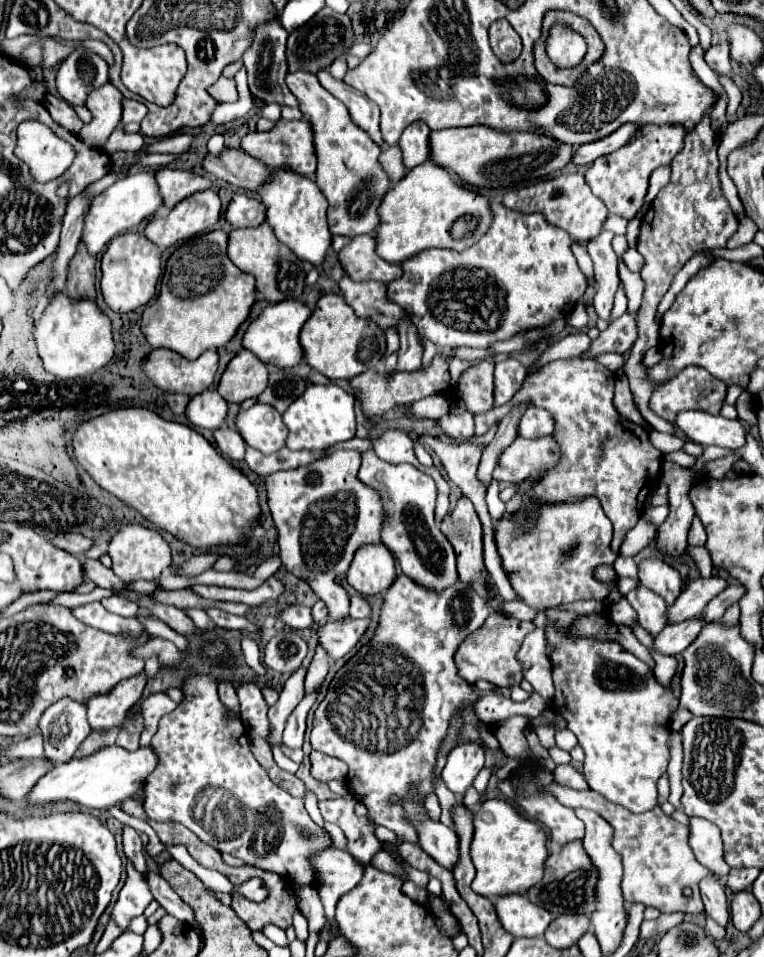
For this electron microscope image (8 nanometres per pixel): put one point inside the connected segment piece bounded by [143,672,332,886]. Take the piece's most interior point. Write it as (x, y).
(207, 779)

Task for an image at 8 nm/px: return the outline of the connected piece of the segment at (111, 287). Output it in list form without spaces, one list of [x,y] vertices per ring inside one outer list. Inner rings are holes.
[[[126,232],[112,238],[102,256],[100,270],[100,290],[106,304],[114,312],[132,312],[148,304],[156,294],[156,284],[162,272],[162,250],[154,242],[150,242],[142,232]]]

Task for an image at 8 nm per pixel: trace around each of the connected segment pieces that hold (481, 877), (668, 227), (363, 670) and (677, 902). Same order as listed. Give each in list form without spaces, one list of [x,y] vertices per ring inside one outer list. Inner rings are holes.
[[[484,800],[474,814],[474,840],[470,856],[476,866],[472,890],[486,898],[500,898],[504,894],[526,894],[544,876],[544,862],[548,858],[546,834],[536,824],[524,818],[516,804],[508,800]]]
[[[702,118],[688,134],[684,142],[684,150],[672,160],[672,178],[666,188],[654,198],[650,210],[642,216],[640,236],[638,236],[638,252],[644,256],[644,266],[640,276],[646,284],[642,306],[638,310],[638,340],[634,342],[632,354],[624,364],[624,372],[630,380],[630,390],[634,400],[640,408],[644,420],[658,432],[674,432],[674,426],[656,416],[648,408],[648,400],[652,396],[652,386],[648,386],[646,368],[642,364],[642,354],[658,344],[658,322],[656,322],[656,306],[670,288],[676,272],[696,254],[702,250],[724,248],[728,238],[738,228],[738,218],[732,212],[728,200],[722,194],[720,180],[718,180],[718,142],[716,134],[710,128],[710,120]]]
[[[398,574],[396,582],[386,590],[382,598],[380,620],[372,640],[366,646],[362,646],[334,674],[324,700],[318,704],[314,712],[314,726],[310,732],[312,748],[340,758],[348,764],[348,790],[354,794],[358,802],[362,802],[368,808],[368,818],[372,818],[372,822],[390,828],[402,842],[418,842],[416,828],[412,826],[412,822],[408,822],[402,802],[412,790],[420,794],[420,804],[424,804],[426,796],[434,792],[436,756],[442,742],[446,740],[450,722],[456,716],[456,712],[462,716],[458,744],[474,742],[484,746],[478,730],[480,720],[474,712],[474,704],[480,696],[472,690],[468,682],[464,682],[458,676],[454,654],[460,642],[484,624],[488,614],[490,610],[486,606],[486,600],[474,586],[458,582],[456,586],[436,594],[424,590],[422,586],[416,586],[416,582],[412,582],[406,574]],[[390,670],[406,670],[406,678],[400,678],[400,682],[396,684],[394,698],[390,698]],[[392,796],[396,796],[396,802],[390,802]]]
[[[526,782],[518,786],[518,796],[530,796],[534,792],[548,792],[558,798],[560,804],[576,804],[580,808],[588,808],[598,812],[604,820],[608,820],[614,828],[614,840],[612,846],[616,852],[620,852],[624,862],[624,878],[622,878],[622,892],[624,900],[628,902],[642,902],[646,906],[654,906],[660,912],[684,912],[684,914],[700,914],[704,910],[698,882],[708,874],[706,866],[700,866],[694,852],[688,846],[688,828],[680,822],[666,816],[660,806],[656,806],[650,812],[632,814],[630,810],[608,802],[602,794],[596,794],[594,790],[572,790],[566,786],[560,786],[552,782],[550,786],[536,786],[532,782]],[[684,888],[692,888],[692,896],[686,898],[682,892]]]

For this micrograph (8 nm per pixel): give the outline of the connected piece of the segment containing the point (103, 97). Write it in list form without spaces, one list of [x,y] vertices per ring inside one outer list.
[[[110,82],[88,94],[86,108],[92,112],[92,122],[86,124],[78,134],[86,146],[104,148],[106,140],[120,122],[122,100],[124,96]]]

